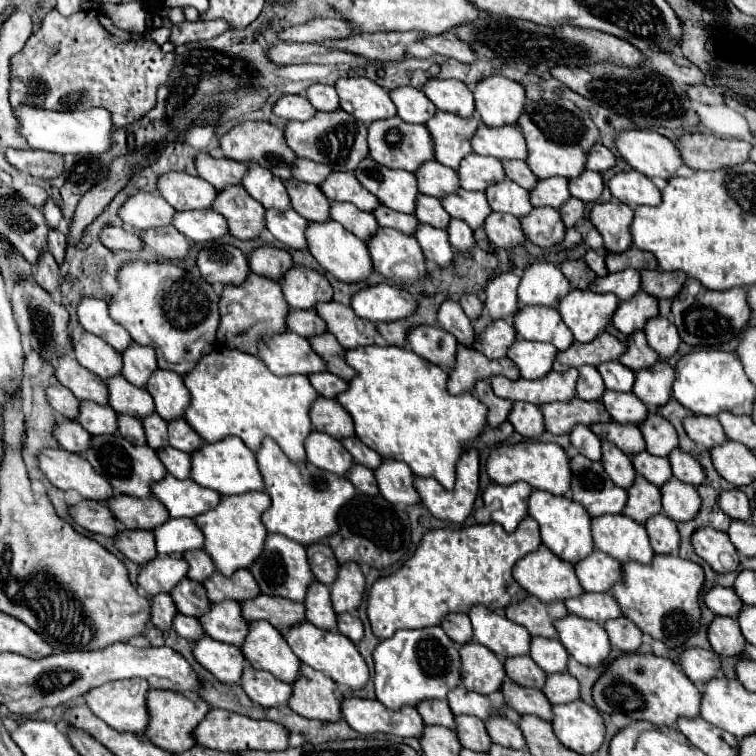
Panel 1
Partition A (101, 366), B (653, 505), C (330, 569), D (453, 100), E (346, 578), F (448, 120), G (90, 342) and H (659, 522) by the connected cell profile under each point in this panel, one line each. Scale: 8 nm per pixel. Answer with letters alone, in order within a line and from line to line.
A G
B
C
D
E
F
H

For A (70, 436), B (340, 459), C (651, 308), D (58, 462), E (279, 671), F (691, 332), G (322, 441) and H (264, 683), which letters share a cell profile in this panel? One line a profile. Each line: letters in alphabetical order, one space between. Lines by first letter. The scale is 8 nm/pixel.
A
B G
C
D
E
F
H

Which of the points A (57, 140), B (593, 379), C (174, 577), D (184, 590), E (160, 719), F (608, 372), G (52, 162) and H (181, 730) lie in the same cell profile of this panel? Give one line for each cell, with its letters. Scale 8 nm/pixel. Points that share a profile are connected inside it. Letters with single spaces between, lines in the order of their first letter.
A
B
C
D
E H
F
G

